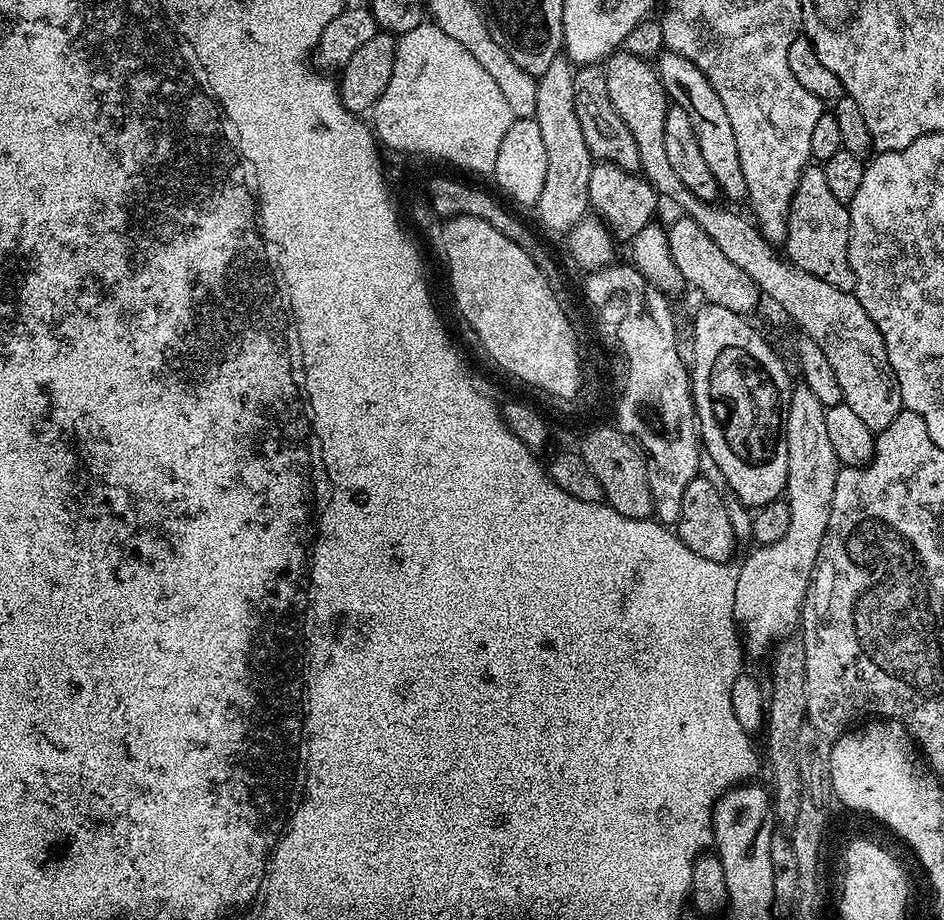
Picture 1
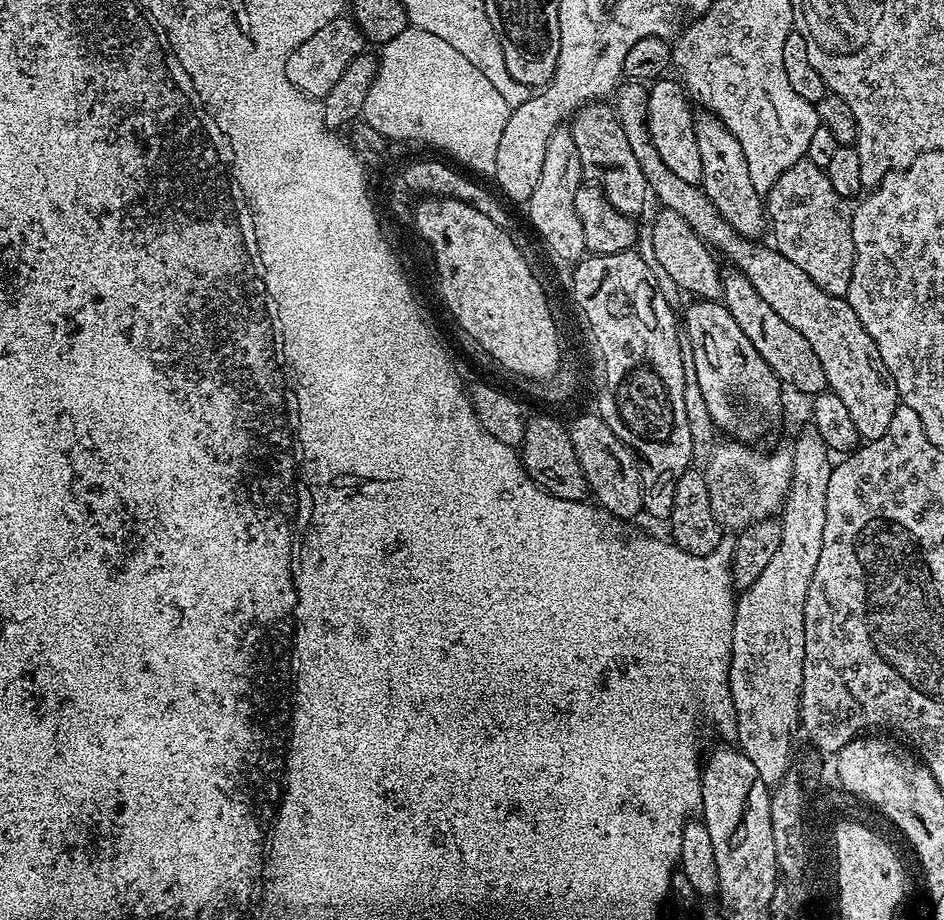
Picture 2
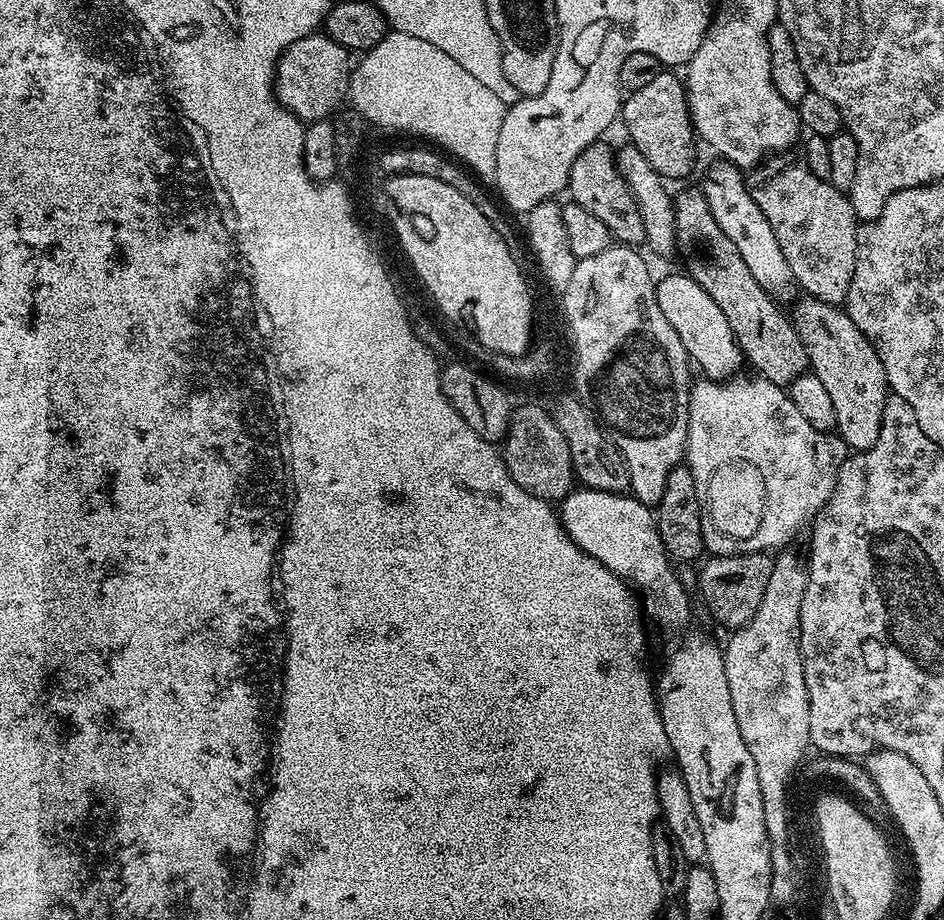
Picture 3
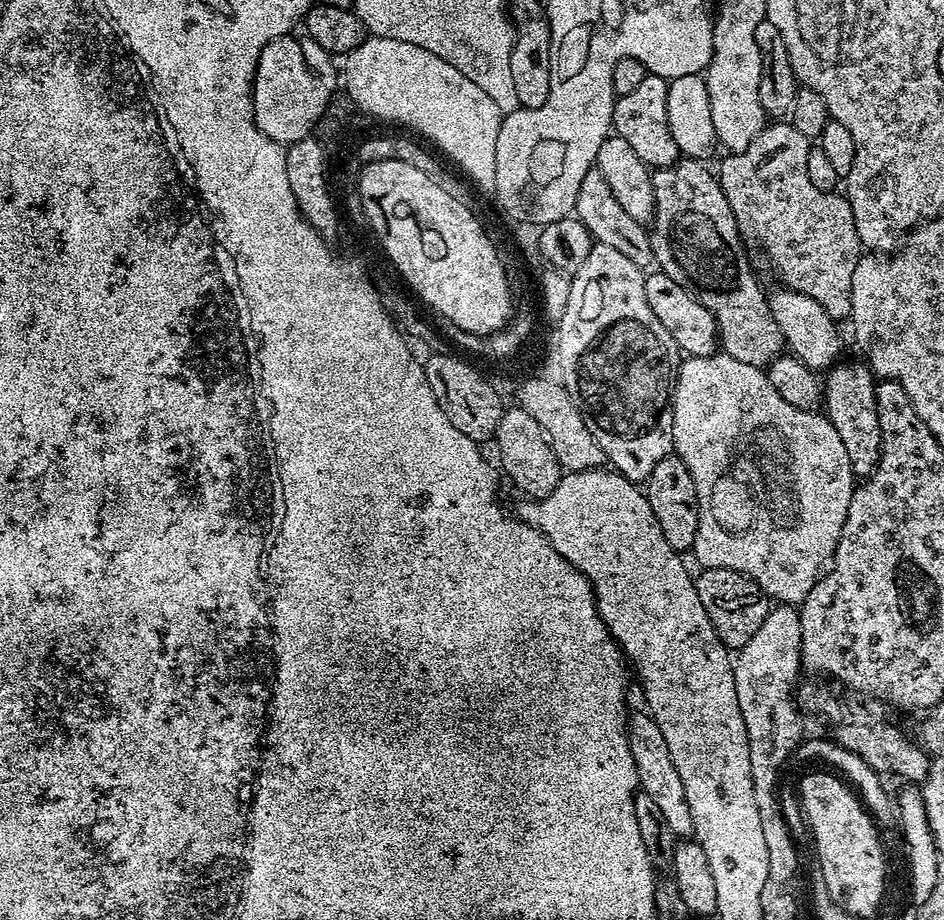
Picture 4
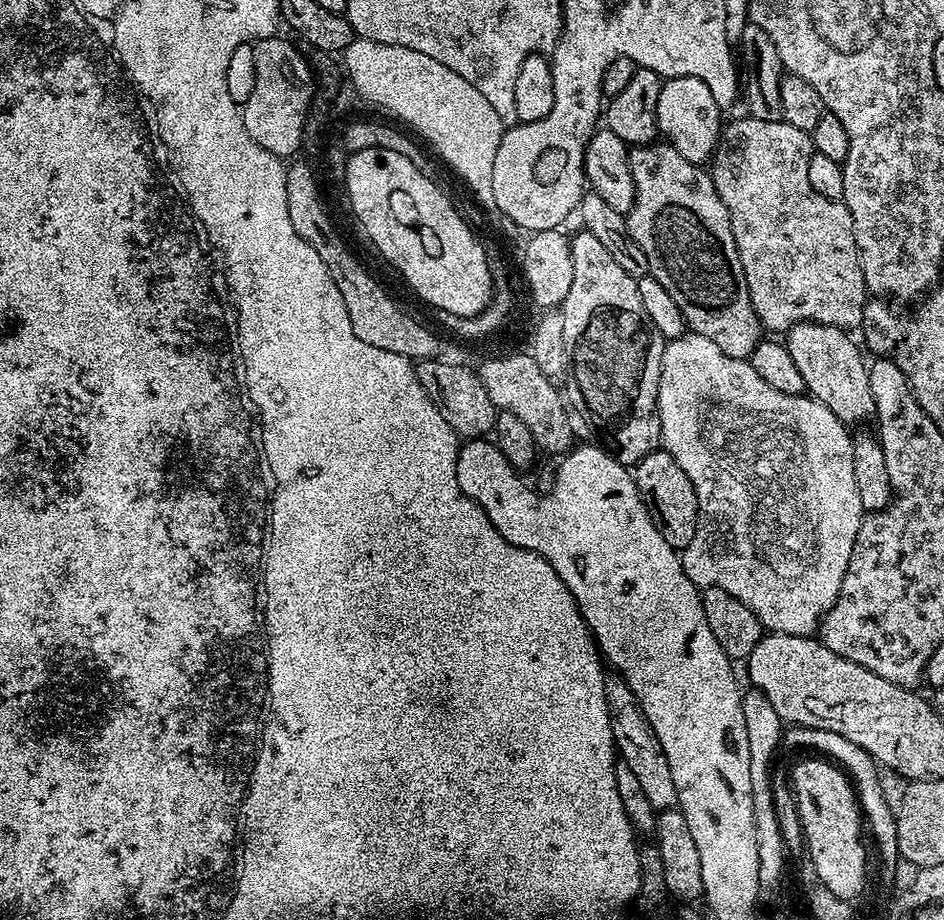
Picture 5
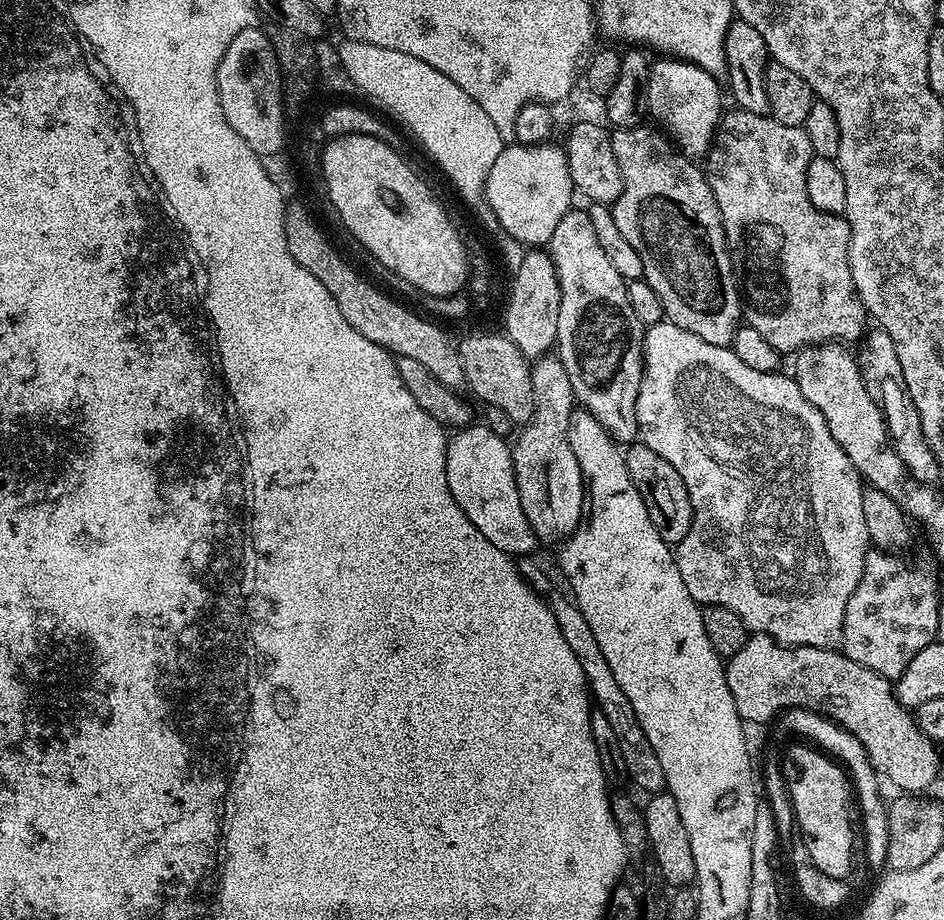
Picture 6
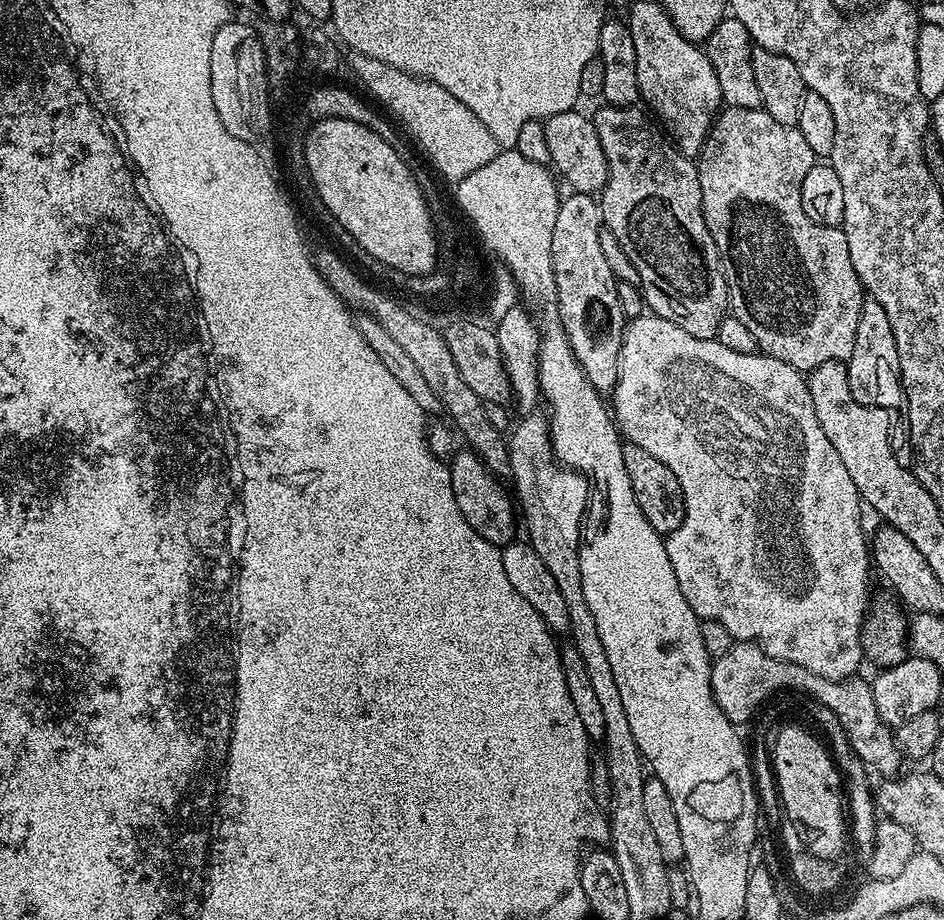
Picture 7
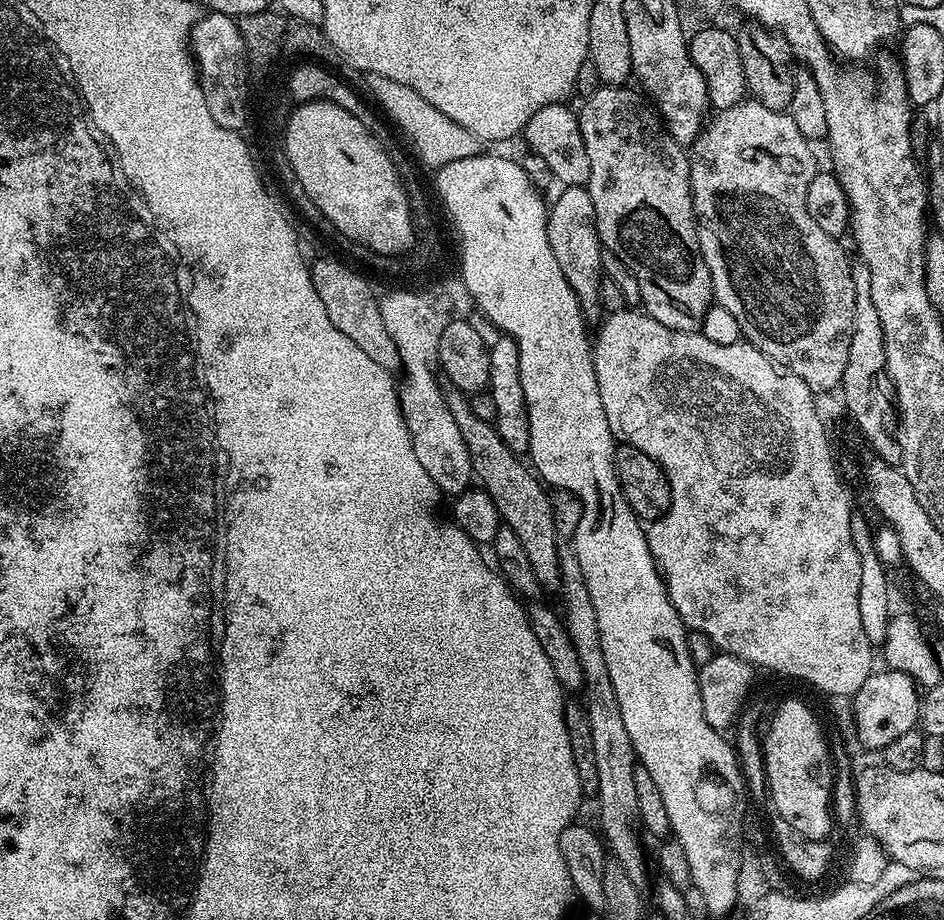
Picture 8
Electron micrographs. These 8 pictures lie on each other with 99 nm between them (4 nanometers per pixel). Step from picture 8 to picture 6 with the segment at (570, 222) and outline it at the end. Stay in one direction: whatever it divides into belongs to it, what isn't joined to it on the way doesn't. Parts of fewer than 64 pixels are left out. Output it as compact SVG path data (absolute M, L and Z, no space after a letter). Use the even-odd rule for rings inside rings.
M579 206L573 207L562 218L562 222L558 222L558 226L554 226L554 234L546 245L546 251L552 257L556 273L558 274L558 282L560 283L560 305L558 306L558 334L556 335L555 347L560 348L558 359L562 366L565 367L566 374L569 375L570 384L573 386L573 394L575 403L579 405L584 412L594 414L594 418L598 418L600 428L608 431L607 434L616 442L632 442L637 439L638 429L636 427L636 403L638 402L638 390L640 383L644 377L644 333L645 325L638 322L638 318L634 314L634 309L630 306L630 298L628 297L628 286L622 278L622 274L618 274L618 270L614 270L614 265L610 262L610 258L606 258L606 250L602 250L602 246L598 246L598 237L594 234L594 226L590 222L587 211Z

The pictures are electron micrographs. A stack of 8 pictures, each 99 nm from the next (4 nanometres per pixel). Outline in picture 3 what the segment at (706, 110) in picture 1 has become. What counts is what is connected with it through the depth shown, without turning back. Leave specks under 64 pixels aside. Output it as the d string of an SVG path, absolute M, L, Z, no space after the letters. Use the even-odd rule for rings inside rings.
M716 163L720 164L709 170L702 185L714 220L718 222L718 226L722 226L726 238L734 242L738 254L742 254L742 262L746 262L750 274L754 274L754 282L758 282L758 286L762 286L762 290L766 290L766 294L770 294L781 305L791 305L797 299L798 285L790 270L790 262L786 262L786 254L782 254L782 246L778 246L778 238L774 238L774 226L770 226L766 214L762 214L758 202L750 198L745 173L734 164Z

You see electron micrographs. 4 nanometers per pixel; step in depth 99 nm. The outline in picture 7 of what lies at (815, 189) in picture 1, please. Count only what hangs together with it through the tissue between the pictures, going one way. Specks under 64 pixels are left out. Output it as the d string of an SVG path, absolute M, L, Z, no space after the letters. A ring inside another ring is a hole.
M725 107L712 121L705 144L695 161L698 170L698 186L702 190L700 209L706 218L706 226L714 238L714 246L718 250L720 264L728 280L728 307L731 315L736 316L738 322L743 322L746 330L750 330L750 334L754 334L756 347L763 355L778 358L805 374L822 366L822 362L835 360L846 362L850 358L854 350L854 334L858 331L858 314L862 314L862 302L866 298L864 285L861 284L854 270L854 262L850 262L850 246L846 246L843 227L831 228L822 226L818 222L810 222L810 218L806 218L806 210L802 210L800 193L802 178L806 178L810 166L817 163L817 160L814 150L810 150L806 138L802 138L797 128L787 128L782 126L782 122L774 122L774 118L770 118L770 114L766 114L760 108Z

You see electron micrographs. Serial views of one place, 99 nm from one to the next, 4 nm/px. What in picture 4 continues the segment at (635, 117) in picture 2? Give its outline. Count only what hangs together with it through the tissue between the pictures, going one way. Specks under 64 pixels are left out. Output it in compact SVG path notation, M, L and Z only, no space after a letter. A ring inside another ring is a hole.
M859 359L858 361L846 360L837 362L827 369L822 380L824 385L822 408L846 446L846 454L852 463L853 473L857 477L867 478L872 475L872 471L880 461L882 446L882 430L878 426L878 402L876 401L878 380L867 363Z

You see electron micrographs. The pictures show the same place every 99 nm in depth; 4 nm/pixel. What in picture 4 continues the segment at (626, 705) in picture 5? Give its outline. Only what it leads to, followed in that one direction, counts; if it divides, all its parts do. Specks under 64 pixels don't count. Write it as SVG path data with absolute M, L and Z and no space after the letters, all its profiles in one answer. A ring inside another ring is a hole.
M633 711L629 715L628 745L634 758L634 766L638 770L638 782L642 791L662 810L663 817L677 838L691 837L696 827L694 818L690 818L690 806L686 802L686 789L682 786L682 777L678 774L678 766L674 766L674 758L670 758L670 750L666 747L666 738L662 738L662 730L658 730L647 711Z

